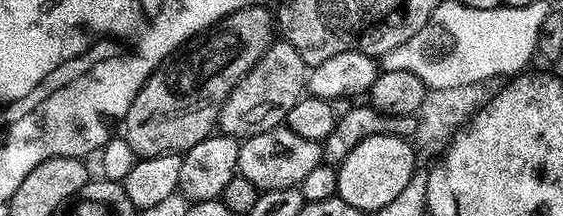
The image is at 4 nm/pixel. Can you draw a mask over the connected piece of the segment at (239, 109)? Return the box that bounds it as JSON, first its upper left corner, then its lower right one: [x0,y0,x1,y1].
[219,39,308,139]

